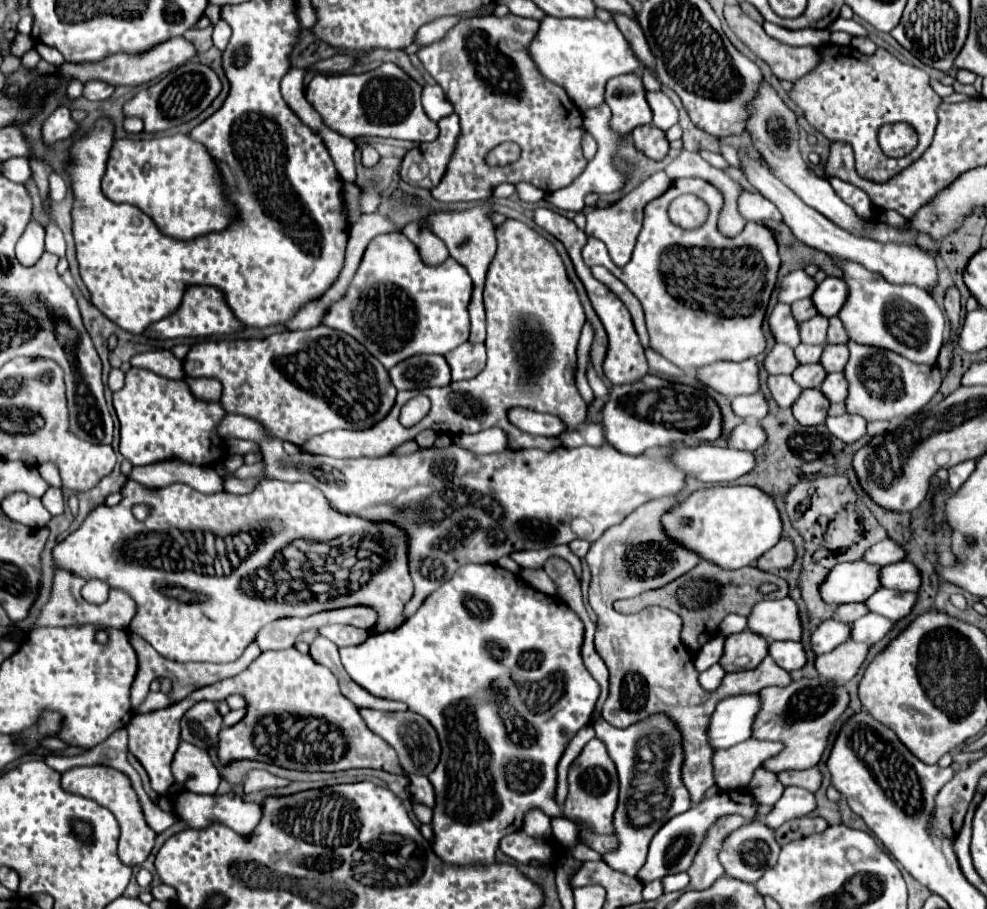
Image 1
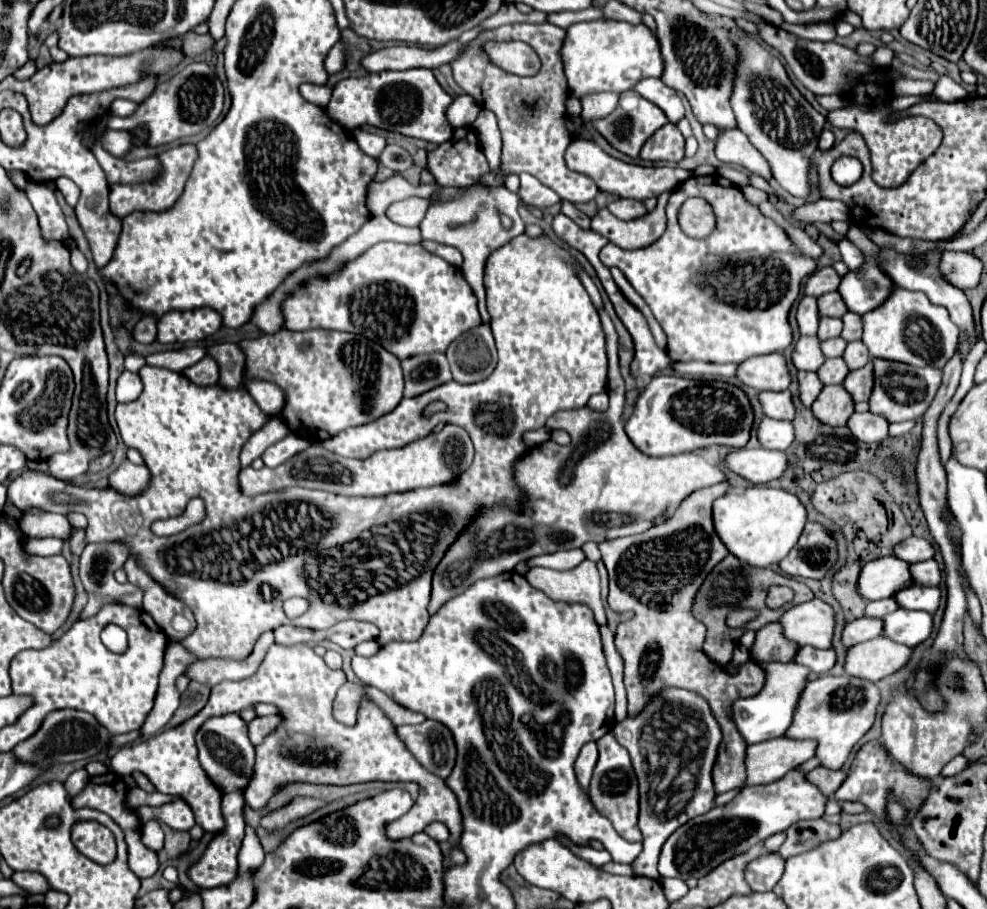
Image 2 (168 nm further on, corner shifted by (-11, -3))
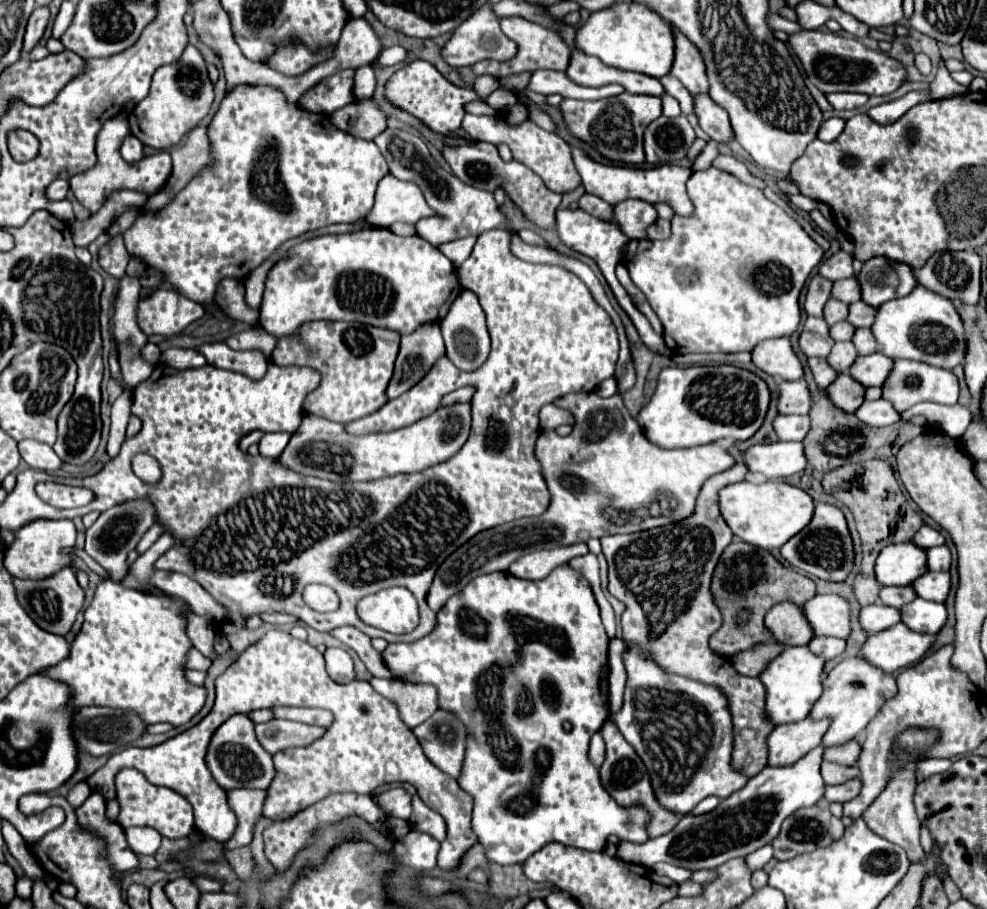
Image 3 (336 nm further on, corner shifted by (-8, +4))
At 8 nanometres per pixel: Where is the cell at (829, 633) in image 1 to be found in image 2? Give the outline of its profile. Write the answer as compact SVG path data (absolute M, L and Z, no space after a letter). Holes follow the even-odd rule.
M856 618L844 626L842 644L846 648L850 648L854 644L872 640L880 634L882 634L882 620L878 620L878 618Z

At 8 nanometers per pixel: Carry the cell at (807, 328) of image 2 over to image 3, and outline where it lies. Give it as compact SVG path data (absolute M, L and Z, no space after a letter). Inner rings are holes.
M815 275L807 287L807 297L805 297L805 311L807 315L823 315L823 307L827 299L831 297L831 287L833 281Z

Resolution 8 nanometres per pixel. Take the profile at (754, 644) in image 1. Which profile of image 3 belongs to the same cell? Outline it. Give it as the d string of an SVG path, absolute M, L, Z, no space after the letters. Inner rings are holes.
M791 601L777 603L767 615L765 625L781 645L807 645L813 639L813 627L803 615L803 607Z

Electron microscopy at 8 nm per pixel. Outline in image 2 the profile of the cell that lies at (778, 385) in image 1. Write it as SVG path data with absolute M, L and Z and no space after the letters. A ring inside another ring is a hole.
M798 372L798 386L800 386L802 406L812 406L812 402L824 388L822 382L816 378L816 372Z

